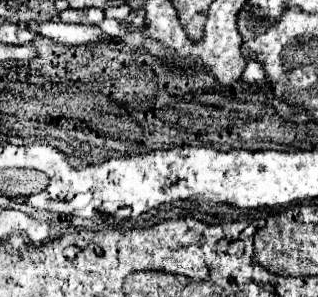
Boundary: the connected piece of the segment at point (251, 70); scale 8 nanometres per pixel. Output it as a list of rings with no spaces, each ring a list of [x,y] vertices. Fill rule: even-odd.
[[[246,58],[246,62],[248,62],[248,66],[246,66],[242,78],[248,80],[248,82],[262,82],[262,80],[264,80],[264,74],[262,74],[262,62],[252,60],[252,58]]]

